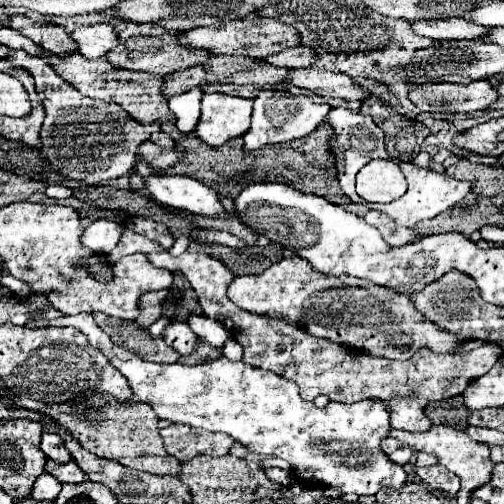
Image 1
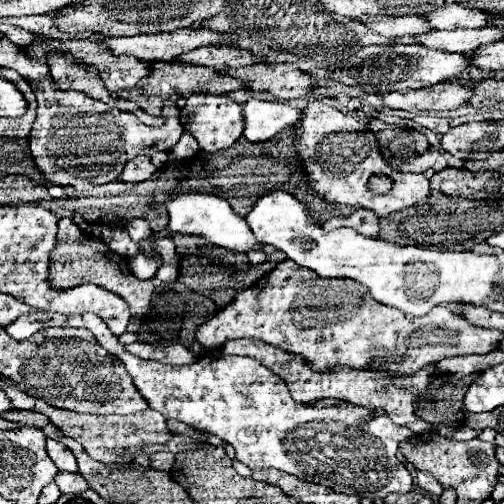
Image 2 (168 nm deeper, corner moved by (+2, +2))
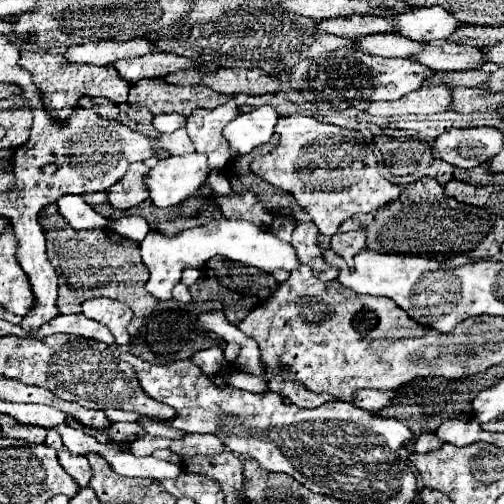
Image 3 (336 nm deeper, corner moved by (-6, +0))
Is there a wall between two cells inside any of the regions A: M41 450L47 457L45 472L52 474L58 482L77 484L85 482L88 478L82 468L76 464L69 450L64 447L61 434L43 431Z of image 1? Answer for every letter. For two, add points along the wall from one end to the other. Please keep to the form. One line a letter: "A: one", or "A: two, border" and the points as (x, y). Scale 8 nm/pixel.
A: two, border (47, 459), (51, 458), (59, 463), (66, 463), (73, 459)

